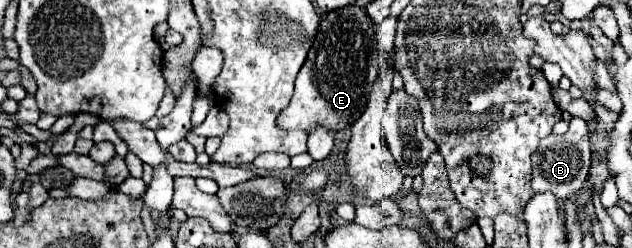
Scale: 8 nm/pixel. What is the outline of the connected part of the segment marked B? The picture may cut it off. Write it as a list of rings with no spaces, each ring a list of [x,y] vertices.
[[[573,116],[569,122],[569,130],[563,136],[553,136],[551,140],[543,140],[543,154],[541,148],[537,148],[531,160],[533,160],[533,180],[531,180],[533,192],[551,192],[559,200],[565,200],[571,194],[579,192],[585,184],[591,166],[587,122],[583,118]]]

